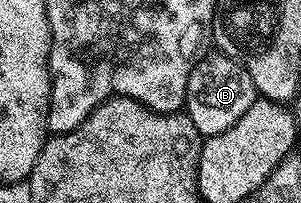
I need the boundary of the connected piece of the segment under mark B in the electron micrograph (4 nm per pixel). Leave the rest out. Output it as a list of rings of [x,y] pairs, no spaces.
[[[204,53],[189,72],[185,112],[193,120],[197,132],[204,136],[225,132],[249,109],[257,97],[257,91],[247,69],[227,54]]]

